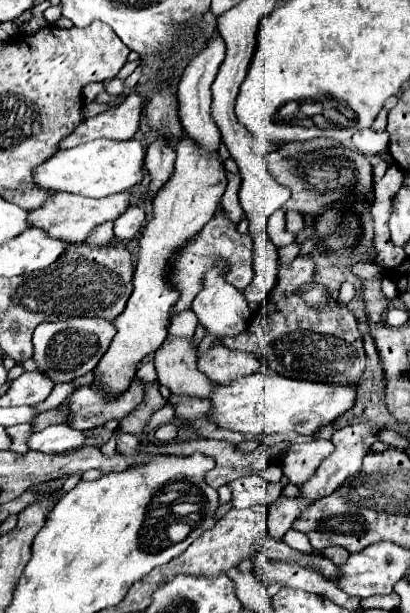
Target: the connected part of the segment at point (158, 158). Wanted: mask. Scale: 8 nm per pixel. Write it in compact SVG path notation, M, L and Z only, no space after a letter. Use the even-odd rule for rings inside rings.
M160 137L148 147L146 159L144 159L144 167L150 175L150 185L146 191L148 199L154 199L160 187L164 187L164 183L168 181L168 175L172 175L174 159L176 159L176 151Z

